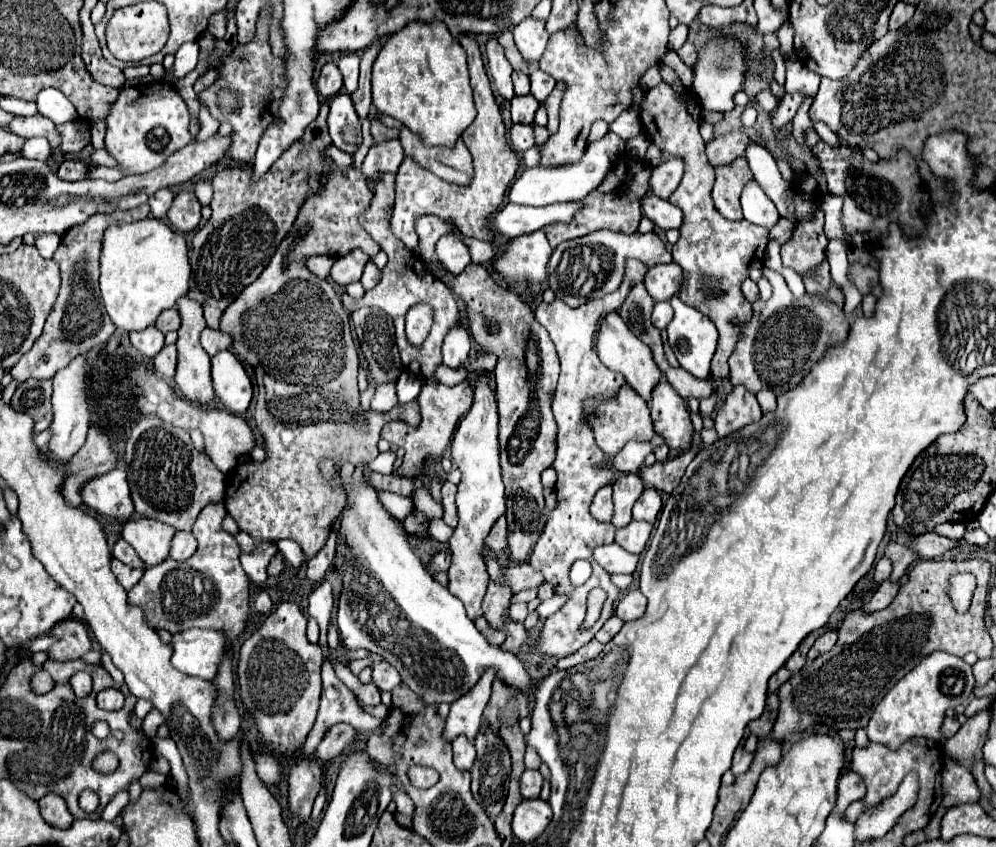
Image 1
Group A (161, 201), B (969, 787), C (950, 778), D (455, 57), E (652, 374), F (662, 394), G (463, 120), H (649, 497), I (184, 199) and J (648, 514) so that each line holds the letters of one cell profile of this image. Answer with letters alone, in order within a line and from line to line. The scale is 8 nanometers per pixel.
A
B C
D G
E
F
H J
I

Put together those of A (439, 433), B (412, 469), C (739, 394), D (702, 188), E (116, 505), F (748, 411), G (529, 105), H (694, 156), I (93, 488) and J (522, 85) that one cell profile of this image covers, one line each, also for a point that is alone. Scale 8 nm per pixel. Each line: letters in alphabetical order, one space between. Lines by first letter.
A B
C F
D H
E I
G
J

